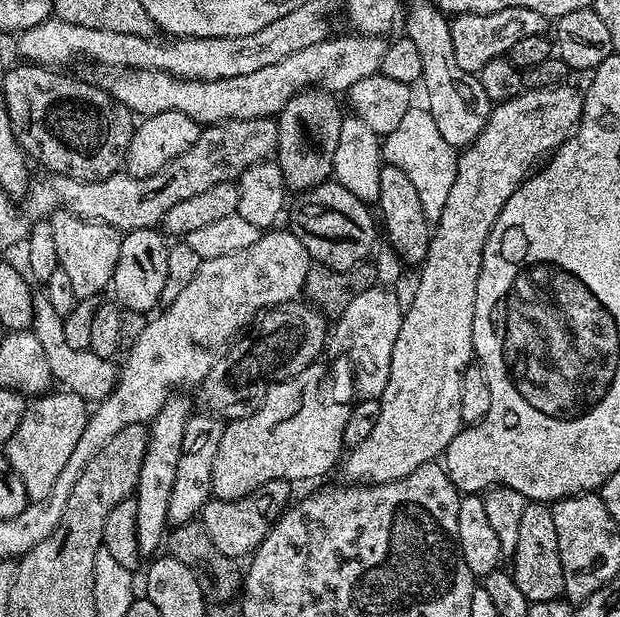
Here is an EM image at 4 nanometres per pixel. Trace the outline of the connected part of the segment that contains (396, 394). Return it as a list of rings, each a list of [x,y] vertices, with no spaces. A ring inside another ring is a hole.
[[[572,85],[562,87],[547,87],[546,89],[534,89],[529,91],[524,90],[521,95],[514,97],[505,103],[497,103],[489,110],[486,118],[483,120],[484,128],[480,132],[475,132],[476,140],[469,145],[468,148],[461,150],[457,158],[457,175],[454,177],[454,185],[450,190],[450,197],[446,200],[446,205],[443,206],[440,218],[435,220],[434,230],[431,232],[428,240],[428,252],[424,258],[424,262],[419,264],[420,280],[416,283],[416,292],[412,295],[412,300],[407,300],[406,310],[402,317],[402,329],[398,329],[398,341],[394,341],[394,357],[390,357],[390,381],[386,381],[386,389],[380,395],[380,412],[378,413],[378,422],[374,424],[374,429],[370,433],[370,437],[366,437],[366,441],[362,441],[356,447],[351,448],[347,452],[346,458],[343,460],[342,468],[344,467],[345,480],[359,481],[364,485],[373,483],[389,483],[395,479],[406,477],[410,473],[414,473],[414,469],[418,469],[418,465],[423,463],[433,462],[437,457],[443,456],[445,449],[450,445],[450,441],[462,429],[460,414],[462,413],[462,385],[460,384],[462,373],[467,371],[474,359],[472,349],[472,326],[474,325],[474,297],[478,293],[478,273],[482,265],[482,253],[486,241],[490,237],[490,229],[494,225],[494,221],[498,221],[498,213],[502,213],[502,209],[507,202],[512,201],[512,196],[519,192],[520,188],[525,186],[528,178],[547,160],[549,157],[556,154],[558,148],[565,146],[568,140],[573,138],[574,132],[578,124],[584,118],[584,97],[578,90],[575,91]]]

